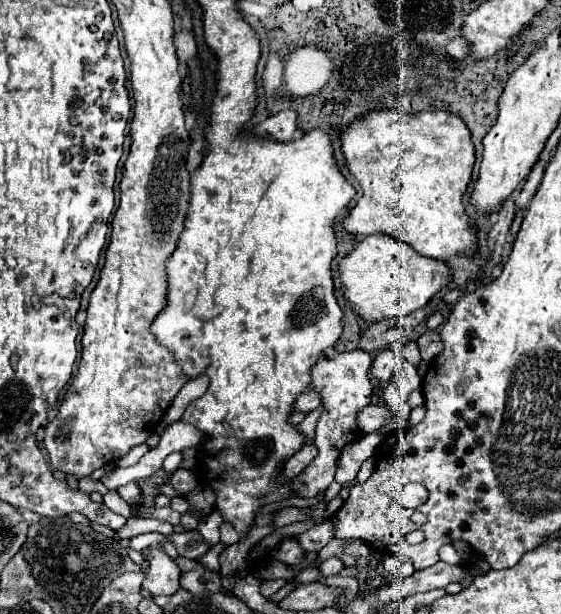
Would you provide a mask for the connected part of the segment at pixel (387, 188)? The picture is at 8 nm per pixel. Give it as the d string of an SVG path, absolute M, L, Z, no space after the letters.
M377 109L355 119L351 125L337 129L341 137L341 151L349 173L363 189L363 197L341 221L341 225L355 237L373 233L393 235L417 253L447 261L453 255L473 255L477 249L477 231L463 211L461 197L471 179L475 163L475 147L467 125L447 111L419 111L413 115L399 113L397 109Z

